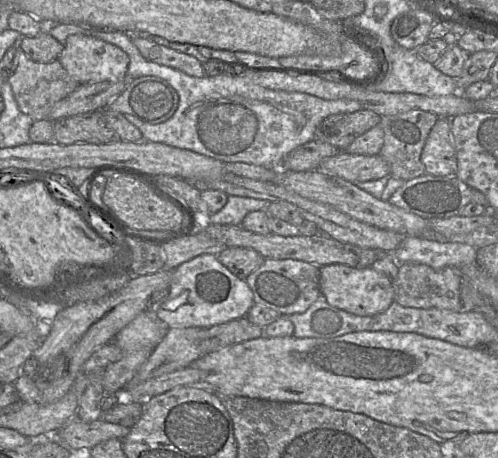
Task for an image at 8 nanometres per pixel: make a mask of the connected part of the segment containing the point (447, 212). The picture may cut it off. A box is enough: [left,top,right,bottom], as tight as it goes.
[388,174,471,219]

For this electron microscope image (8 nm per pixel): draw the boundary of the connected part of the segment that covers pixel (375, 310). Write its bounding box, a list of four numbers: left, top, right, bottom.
[319,264,394,316]

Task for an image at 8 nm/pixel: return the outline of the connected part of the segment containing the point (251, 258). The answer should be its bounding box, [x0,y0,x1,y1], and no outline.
[217,247,264,280]

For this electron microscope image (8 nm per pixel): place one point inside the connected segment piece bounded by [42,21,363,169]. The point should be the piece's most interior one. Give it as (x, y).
(229, 118)

